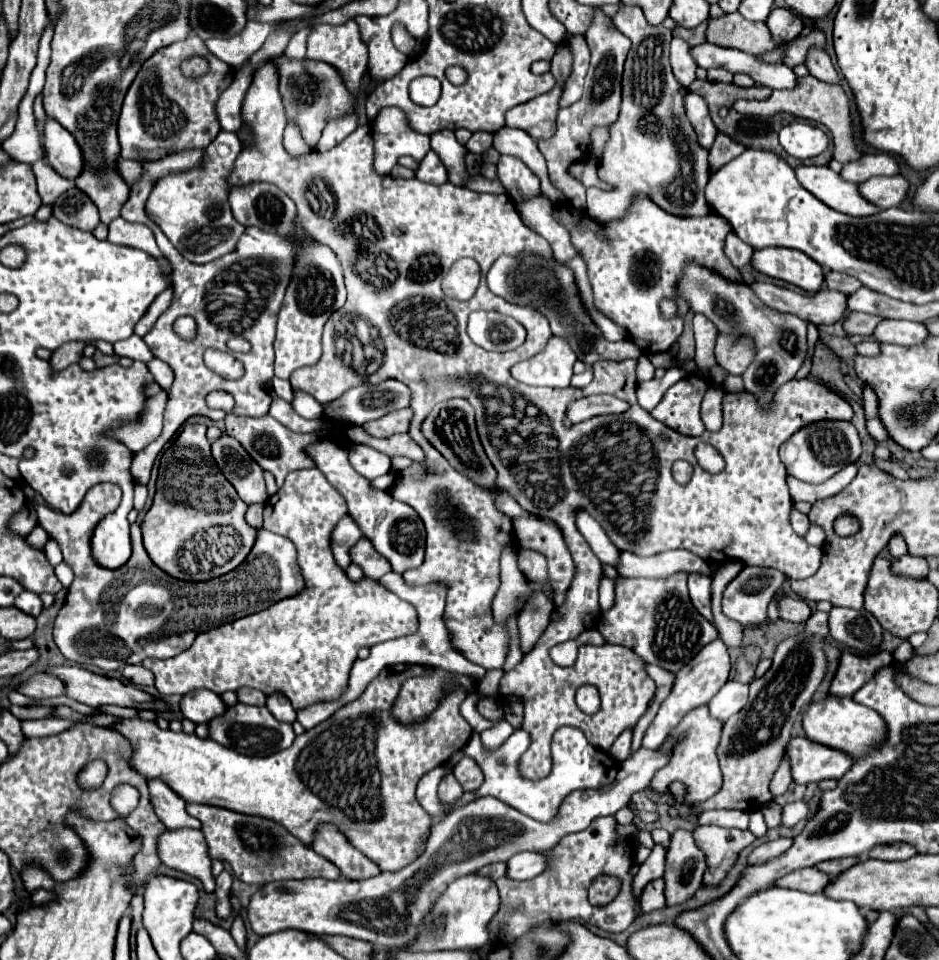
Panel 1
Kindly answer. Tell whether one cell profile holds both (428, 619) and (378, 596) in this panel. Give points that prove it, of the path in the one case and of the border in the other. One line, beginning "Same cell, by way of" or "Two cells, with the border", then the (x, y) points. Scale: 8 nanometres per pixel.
Two cells, with the border (370, 647), (390, 639), (410, 636), (419, 629), (417, 610), (408, 602), (401, 600), (387, 587), (384, 587), (384, 583), (380, 583), (380, 581)

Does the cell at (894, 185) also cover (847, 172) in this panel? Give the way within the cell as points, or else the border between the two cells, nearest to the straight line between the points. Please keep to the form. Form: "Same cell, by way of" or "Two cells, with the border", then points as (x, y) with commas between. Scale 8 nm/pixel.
Two cells, with the border (859, 185), (874, 177), (889, 177), (900, 175)

